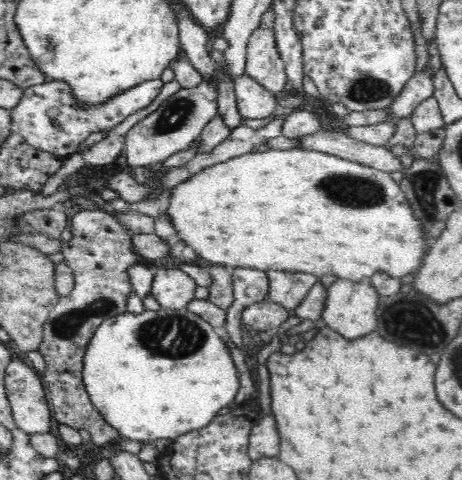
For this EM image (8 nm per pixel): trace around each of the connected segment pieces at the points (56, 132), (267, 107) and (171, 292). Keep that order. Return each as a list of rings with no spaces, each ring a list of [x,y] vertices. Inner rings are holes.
[[[154,78],[132,86],[130,90],[119,91],[103,102],[89,104],[77,102],[76,94],[63,80],[50,79],[47,82],[22,88],[22,98],[10,110],[11,131],[22,136],[30,146],[51,152],[61,158],[76,153],[78,144],[92,133],[114,129],[124,118],[138,112],[150,103],[162,90],[162,79]]]
[[[247,74],[233,79],[234,94],[241,116],[248,120],[262,120],[276,112],[276,97],[266,87]]]
[[[163,264],[156,271],[150,293],[160,306],[178,312],[195,298],[196,287],[195,280],[182,269],[166,269]]]

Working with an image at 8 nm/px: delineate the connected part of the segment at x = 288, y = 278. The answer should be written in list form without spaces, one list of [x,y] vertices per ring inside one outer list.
[[[266,270],[269,280],[269,292],[266,299],[294,313],[310,292],[310,288],[320,280],[313,274],[302,271]]]

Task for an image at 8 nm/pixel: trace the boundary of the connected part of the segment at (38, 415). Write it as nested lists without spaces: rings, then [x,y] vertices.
[[[11,359],[4,375],[6,397],[18,428],[28,434],[50,432],[50,410],[42,381],[19,359]]]

